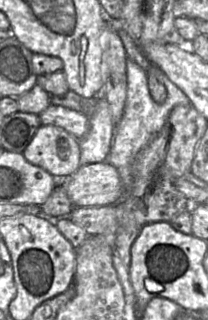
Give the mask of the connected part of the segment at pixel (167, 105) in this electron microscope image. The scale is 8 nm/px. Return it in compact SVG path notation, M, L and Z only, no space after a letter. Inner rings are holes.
M117 24L115 29L123 42L128 57L126 64L127 97L123 116L114 127L114 138L107 161L117 169L122 180L125 196L130 193L132 188L132 166L138 153L162 129L174 107L188 105L191 102L185 93L160 68L151 64L139 46L138 41L133 39L127 31L119 28L120 26ZM147 72L154 73L166 87L167 99L164 103L159 104L152 99L148 88Z

